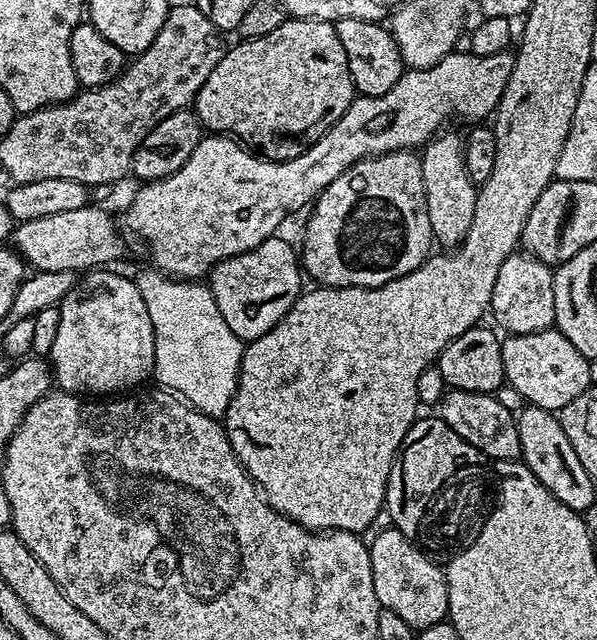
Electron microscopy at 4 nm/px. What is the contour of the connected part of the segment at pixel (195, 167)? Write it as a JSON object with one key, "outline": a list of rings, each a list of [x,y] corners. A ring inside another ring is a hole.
{"outline":[[[506,50],[503,51],[502,53],[490,53],[490,57],[482,57],[481,55],[474,55],[471,53],[465,53],[465,55],[458,55],[459,53],[451,53],[449,55],[446,55],[442,57],[440,61],[438,61],[437,64],[433,65],[430,68],[418,68],[416,70],[405,70],[404,76],[401,77],[401,79],[396,82],[394,85],[394,89],[389,89],[386,93],[382,93],[381,95],[360,95],[359,97],[355,98],[352,100],[352,104],[350,105],[350,109],[346,109],[346,113],[342,113],[342,117],[338,117],[338,121],[334,121],[334,125],[330,125],[330,129],[326,129],[326,133],[322,133],[322,137],[318,137],[318,141],[314,141],[314,145],[310,145],[310,149],[306,149],[306,153],[302,153],[298,157],[294,157],[293,159],[266,159],[263,158],[255,153],[253,153],[249,148],[241,145],[237,140],[226,136],[226,135],[217,135],[215,133],[208,133],[201,138],[200,143],[196,146],[194,149],[194,153],[190,153],[190,158],[186,161],[186,165],[182,165],[182,169],[178,169],[174,173],[170,173],[170,177],[166,177],[165,179],[159,179],[158,181],[154,181],[153,183],[144,183],[143,186],[141,186],[141,191],[137,193],[136,196],[133,197],[132,199],[132,204],[129,205],[128,207],[128,212],[125,213],[124,215],[124,223],[123,226],[126,228],[128,226],[128,231],[132,235],[137,235],[138,238],[144,239],[144,243],[146,246],[148,246],[148,255],[150,258],[152,258],[152,263],[151,266],[155,268],[157,271],[163,271],[164,274],[173,276],[177,279],[183,279],[185,281],[200,281],[205,278],[211,272],[212,266],[214,266],[215,263],[220,263],[224,259],[229,259],[230,257],[234,257],[235,255],[241,255],[242,253],[246,253],[247,251],[252,251],[254,250],[255,247],[258,245],[262,245],[262,241],[266,241],[267,239],[273,238],[277,234],[276,231],[279,229],[280,226],[283,225],[284,223],[284,218],[287,217],[287,215],[292,215],[295,213],[295,211],[300,211],[309,206],[313,201],[315,201],[316,198],[318,198],[322,192],[328,188],[329,185],[331,185],[334,181],[338,181],[338,177],[342,177],[342,173],[346,169],[350,169],[357,163],[358,161],[362,161],[363,159],[367,159],[369,155],[385,155],[386,153],[390,153],[391,151],[406,151],[409,149],[420,149],[423,148],[424,144],[428,142],[429,139],[432,138],[433,135],[437,134],[445,126],[443,125],[444,122],[447,121],[447,119],[465,119],[466,122],[468,122],[468,125],[476,125],[479,124],[481,121],[487,120],[484,119],[493,114],[495,112],[496,107],[500,103],[500,98],[502,97],[502,93],[506,89],[506,81],[510,81],[510,73],[512,72],[512,60],[514,58],[513,52],[511,50]]]}

